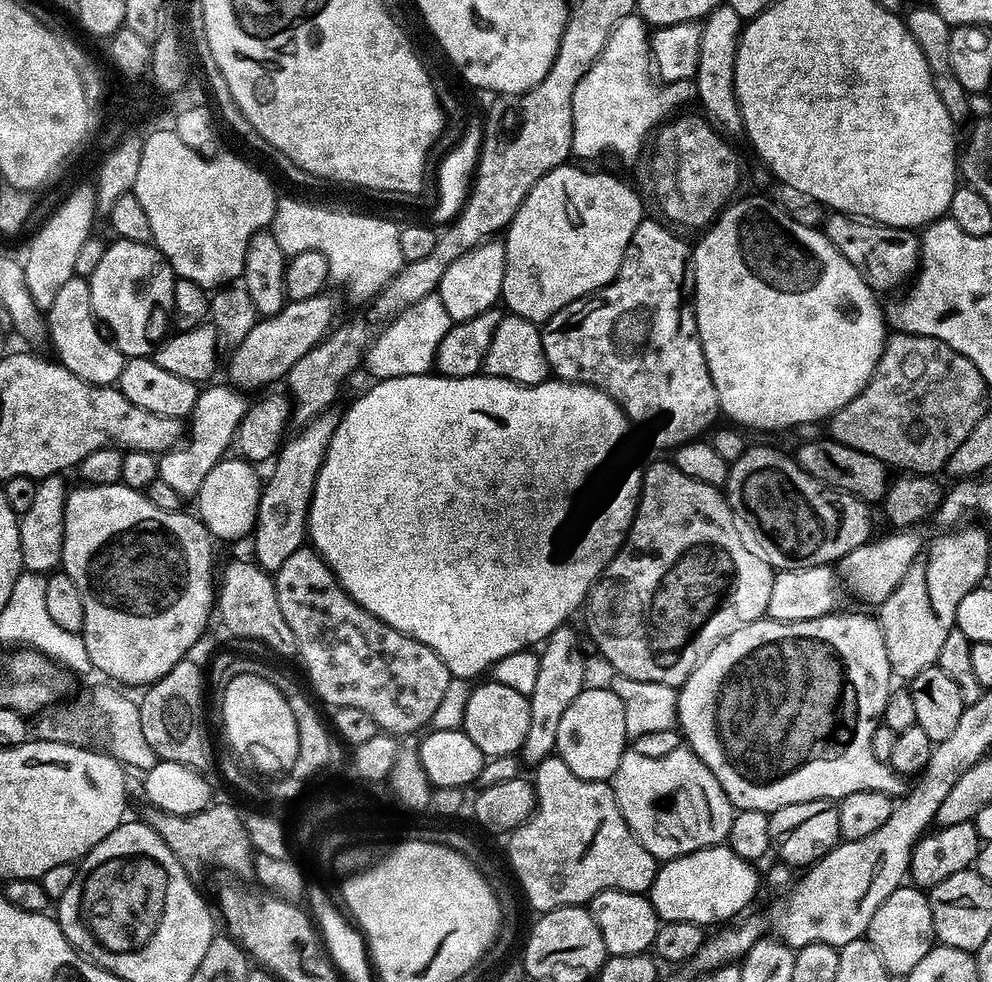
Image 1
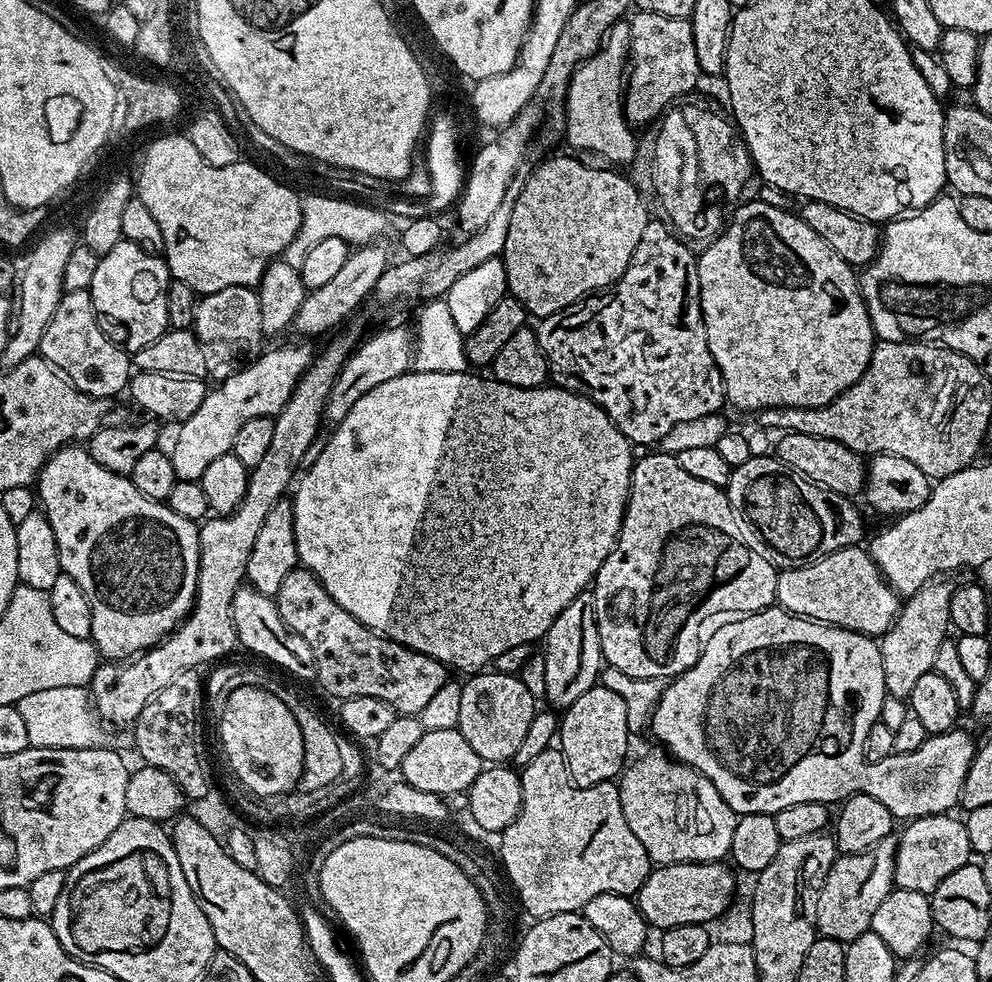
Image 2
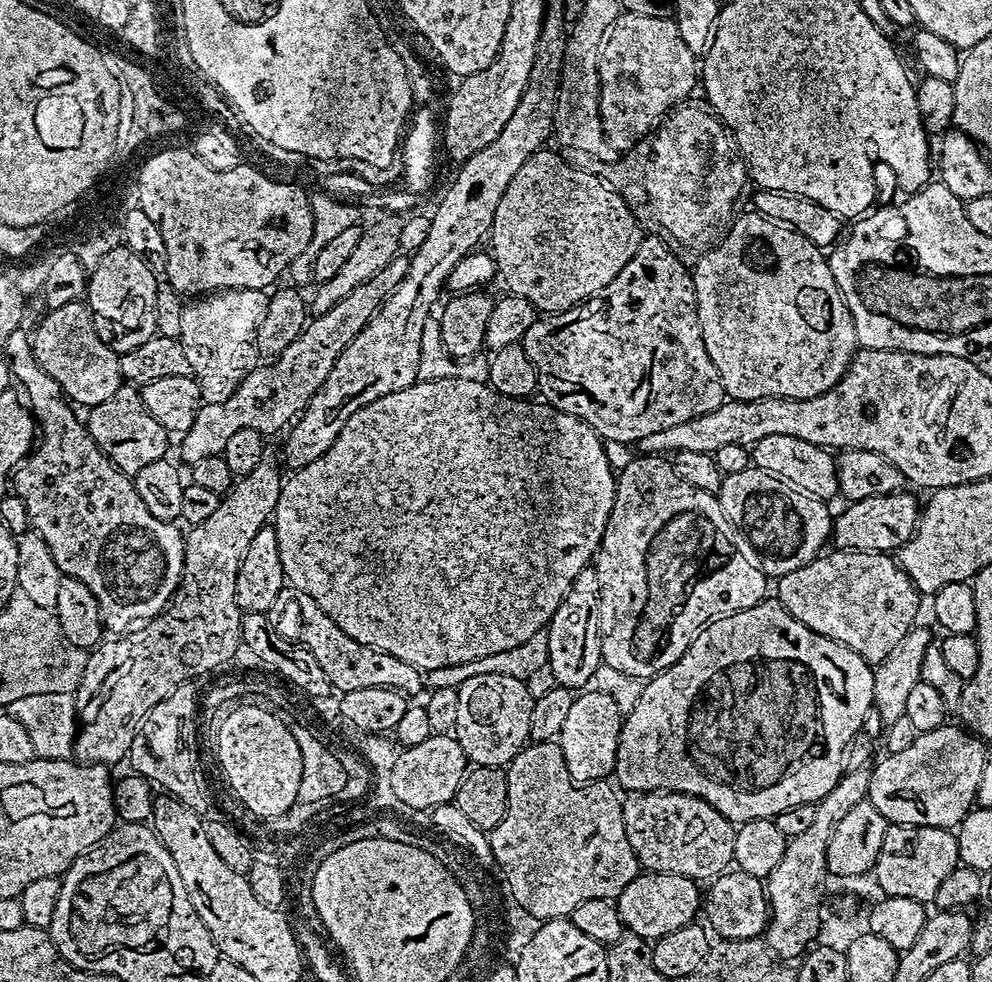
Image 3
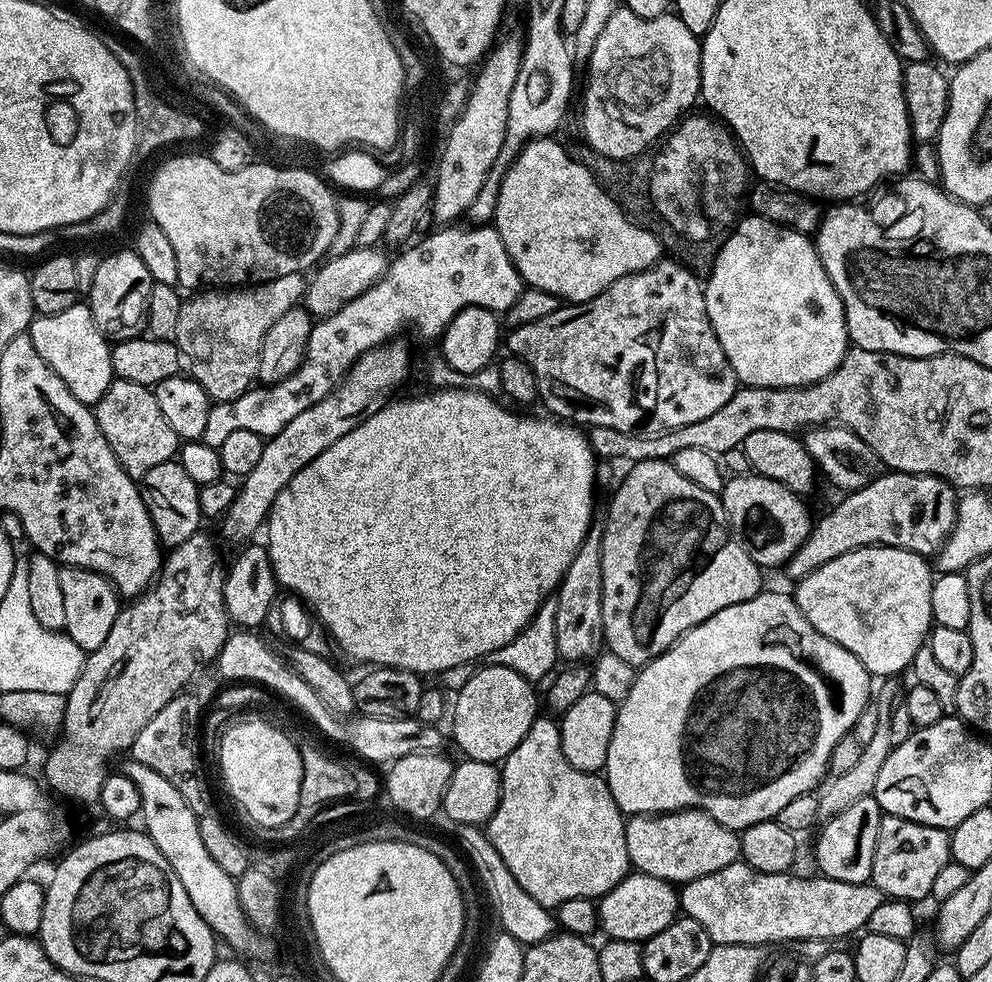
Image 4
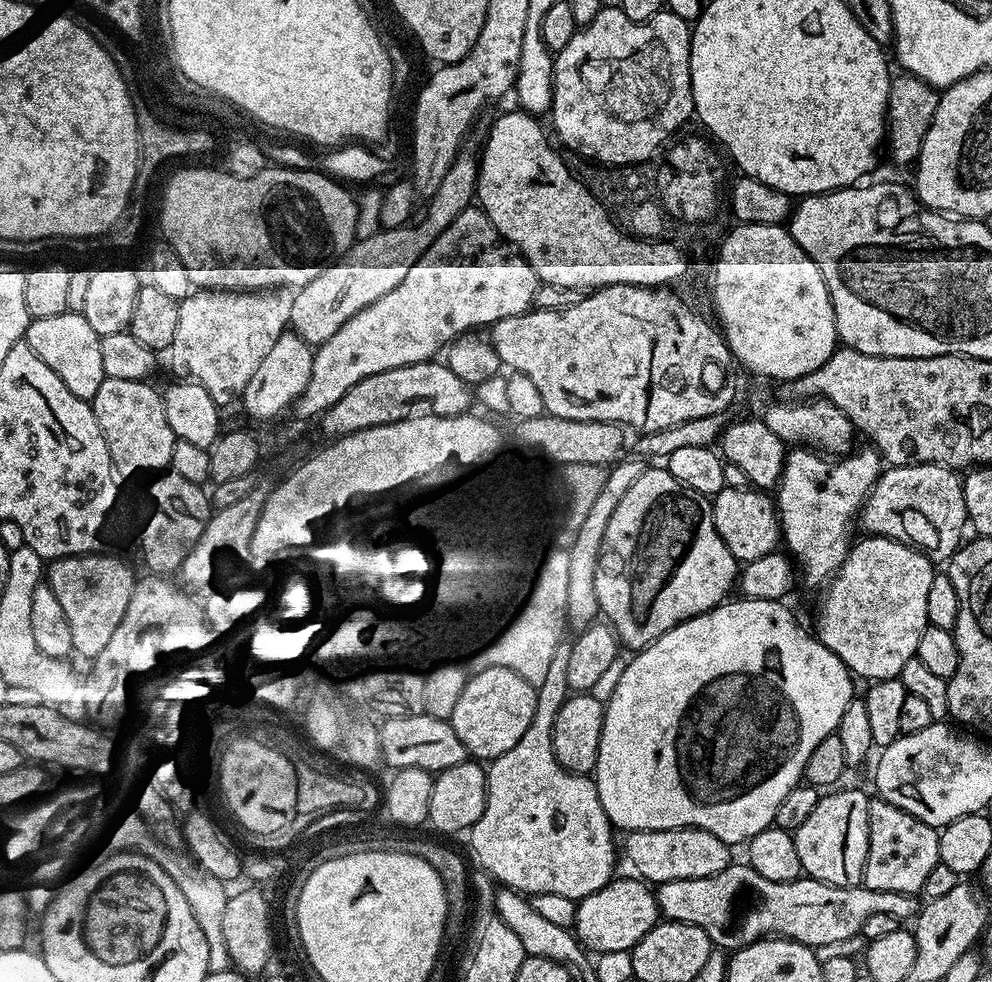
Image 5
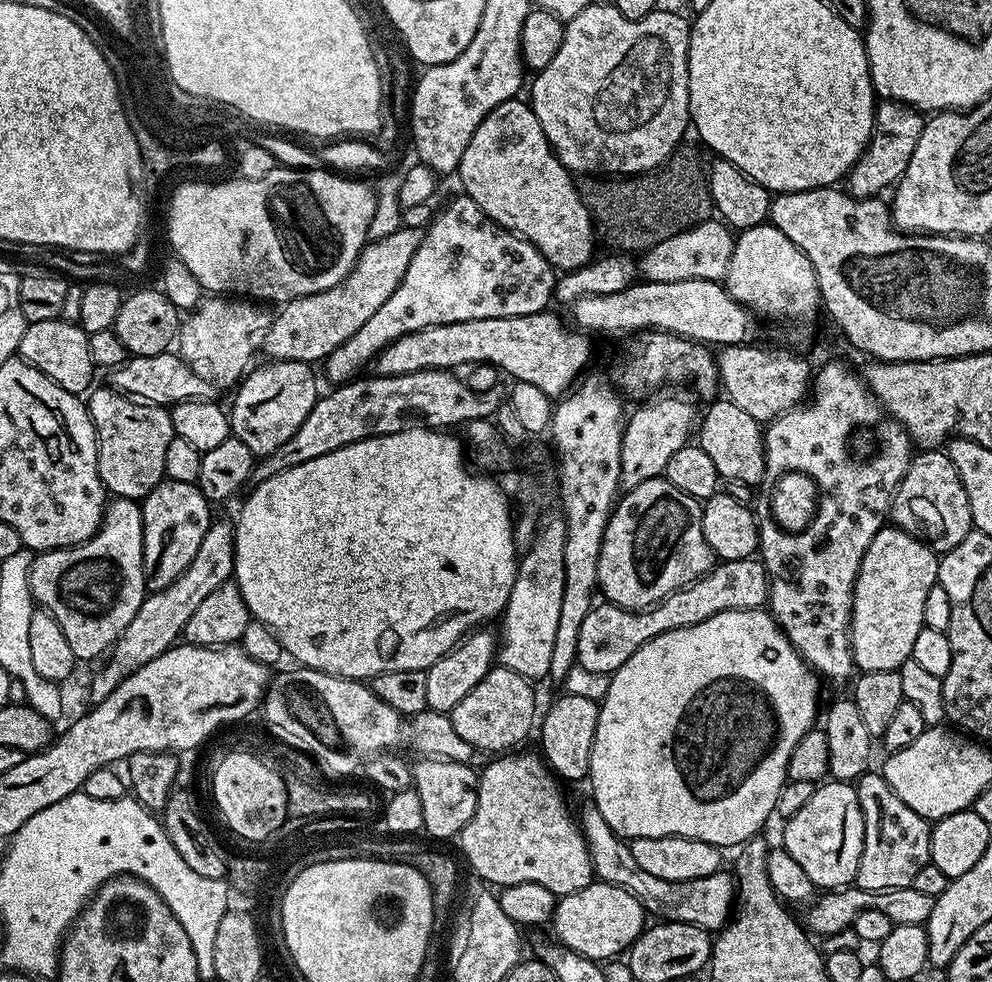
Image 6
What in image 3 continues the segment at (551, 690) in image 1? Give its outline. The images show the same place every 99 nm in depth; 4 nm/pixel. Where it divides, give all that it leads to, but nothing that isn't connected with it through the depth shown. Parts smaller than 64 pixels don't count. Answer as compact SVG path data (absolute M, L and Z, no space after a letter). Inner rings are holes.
M589 566L574 578L570 590L562 598L554 618L548 623L550 670L561 688L584 690L602 663L600 659L600 579L595 567Z

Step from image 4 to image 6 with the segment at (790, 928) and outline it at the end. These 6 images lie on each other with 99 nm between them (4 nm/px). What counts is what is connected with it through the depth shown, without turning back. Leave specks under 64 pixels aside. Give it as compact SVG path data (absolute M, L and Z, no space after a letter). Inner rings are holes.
M587 802L578 808L578 823L580 832L590 854L593 877L601 884L624 888L644 907L645 913L661 912L664 920L677 920L704 928L710 934L715 934L728 923L734 911L736 897L736 882L727 871L721 870L706 878L694 878L686 882L666 882L662 878L654 878L634 862L634 854L629 841L618 835L602 818L602 810L594 802ZM855 886L839 890L828 890L807 905L808 924L806 920L806 928L809 933L815 934L817 932L817 937L820 938L834 935L838 931L844 931L852 927L854 918L858 914L862 914L862 910L867 908L882 910L882 914L886 914L886 918L890 918L893 924L927 925L930 918L930 910L934 910L935 901L936 897L930 894L922 894L919 890L914 890L912 887L895 888L885 892L867 892Z

